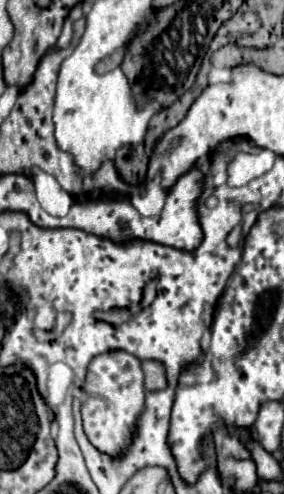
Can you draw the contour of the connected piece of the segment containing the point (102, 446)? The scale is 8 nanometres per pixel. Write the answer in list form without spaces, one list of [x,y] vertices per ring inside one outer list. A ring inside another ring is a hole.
[[[126,351],[102,353],[88,365],[84,383],[82,419],[88,441],[102,453],[120,459],[128,451],[128,445],[136,439],[136,423],[144,411],[144,373],[140,361]]]

